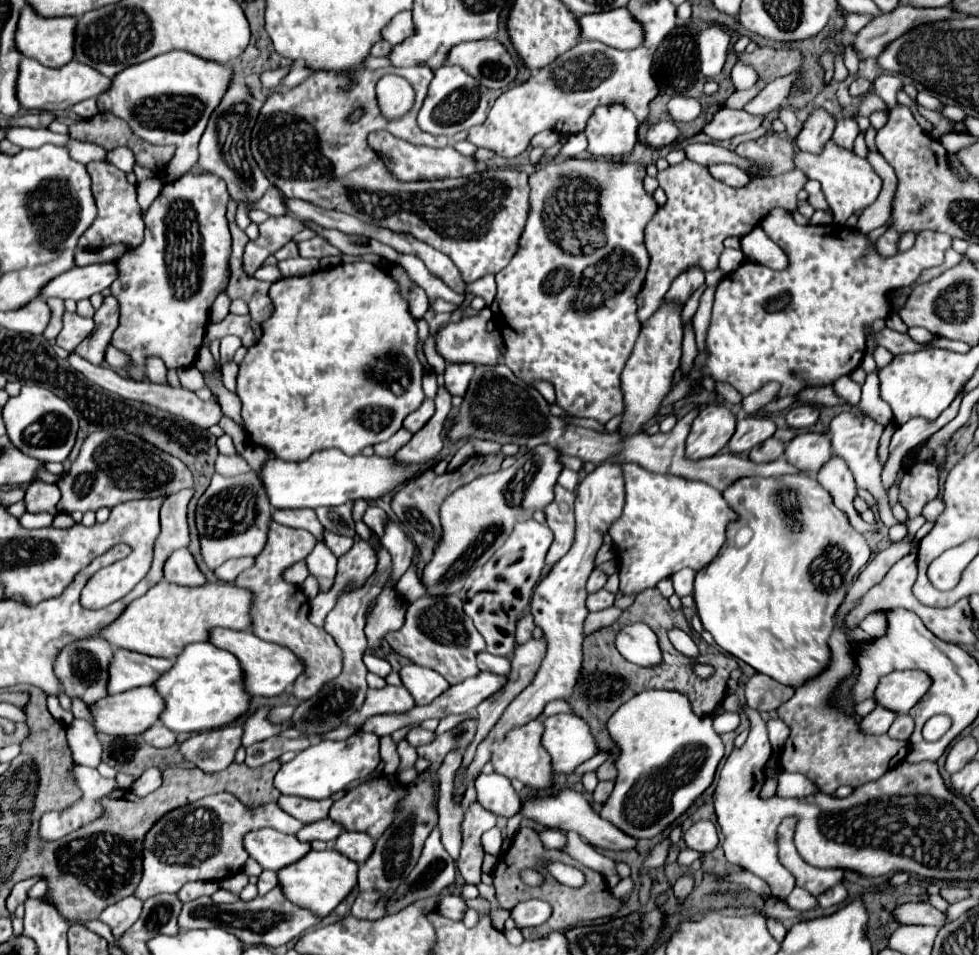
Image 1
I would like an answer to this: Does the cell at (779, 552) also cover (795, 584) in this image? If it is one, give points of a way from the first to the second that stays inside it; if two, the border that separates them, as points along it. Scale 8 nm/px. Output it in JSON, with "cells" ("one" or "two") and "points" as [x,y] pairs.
{"cells":"one","points":[[793,584]]}

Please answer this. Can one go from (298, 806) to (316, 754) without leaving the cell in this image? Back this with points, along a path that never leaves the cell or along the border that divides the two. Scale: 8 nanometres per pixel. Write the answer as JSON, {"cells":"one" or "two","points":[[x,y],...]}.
{"cells":"two","points":[[280,794],[297,797],[306,797],[307,799],[316,800],[323,800],[327,797],[330,797]]}

